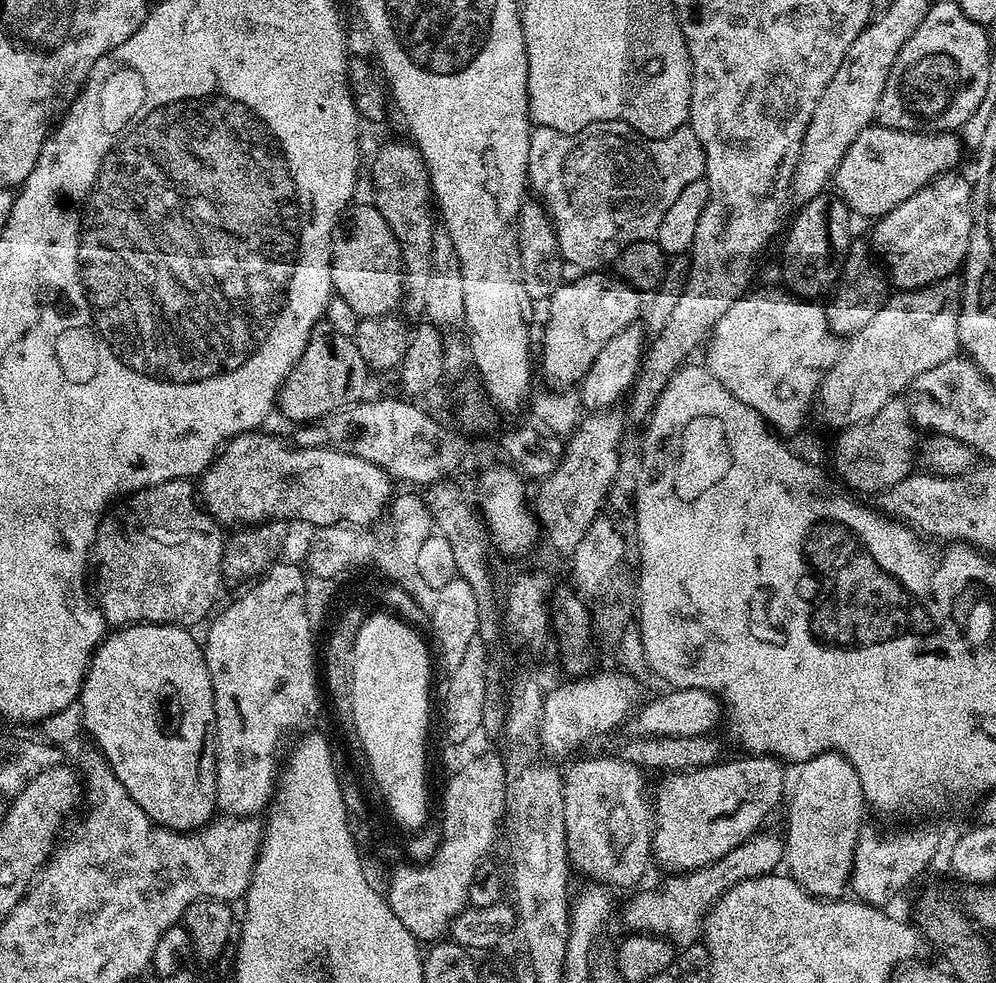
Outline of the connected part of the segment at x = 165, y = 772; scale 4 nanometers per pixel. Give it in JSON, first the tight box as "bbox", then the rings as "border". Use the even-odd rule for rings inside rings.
{"bbox":[79,624,217,832],"border":[[[129,624],[121,627],[119,630],[113,631],[113,634],[105,635],[101,640],[100,645],[92,653],[92,661],[88,664],[88,672],[84,675],[84,685],[80,688],[79,704],[82,710],[82,724],[83,731],[92,735],[92,740],[95,747],[98,749],[101,756],[103,756],[105,762],[110,766],[110,770],[114,770],[114,774],[118,778],[118,782],[122,786],[126,786],[126,790],[130,794],[130,798],[134,798],[134,802],[138,802],[138,806],[142,806],[142,810],[148,817],[155,822],[155,824],[161,824],[164,828],[172,828],[175,832],[191,832],[198,828],[203,828],[205,824],[209,823],[213,819],[214,813],[217,811],[216,806],[216,719],[214,718],[214,690],[212,689],[212,683],[210,682],[210,670],[206,666],[206,658],[204,657],[204,649],[199,639],[195,640],[191,636],[187,627],[179,624]]]}

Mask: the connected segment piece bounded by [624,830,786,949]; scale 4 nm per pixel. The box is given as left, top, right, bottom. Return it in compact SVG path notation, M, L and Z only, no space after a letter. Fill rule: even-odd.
M761 830L742 842L730 854L705 868L694 868L683 874L665 875L660 888L637 891L624 908L624 924L632 934L651 934L671 942L677 949L697 943L701 939L705 916L724 892L747 879L770 875L785 863L783 839L769 830Z

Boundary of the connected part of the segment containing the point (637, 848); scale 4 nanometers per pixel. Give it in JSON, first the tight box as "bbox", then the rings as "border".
{"bbox":[563,754,654,889],"border":[[[597,754],[589,760],[572,764],[563,773],[564,841],[568,844],[568,863],[589,881],[616,888],[635,889],[648,872],[652,857],[654,808],[650,803],[650,788],[644,785],[645,773],[615,754]]]}

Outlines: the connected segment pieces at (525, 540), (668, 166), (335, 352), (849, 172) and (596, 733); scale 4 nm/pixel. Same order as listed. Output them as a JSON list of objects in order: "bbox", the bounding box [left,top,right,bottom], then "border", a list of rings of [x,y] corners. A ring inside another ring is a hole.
[{"bbox":[478,466,541,556],"border":[[[493,466],[483,469],[480,478],[480,504],[478,512],[486,525],[491,543],[496,544],[508,556],[520,556],[527,548],[532,548],[541,539],[540,525],[530,507],[530,492],[524,489],[525,477],[515,467]]]},{"bbox":[528,120,704,270],"border":[[[611,120],[610,122],[594,122],[586,126],[586,130],[581,132],[559,132],[550,130],[550,126],[533,127],[530,134],[530,162],[528,163],[528,183],[531,191],[536,191],[544,208],[547,209],[548,218],[552,221],[552,226],[556,232],[557,246],[559,253],[565,261],[576,270],[600,270],[605,266],[611,265],[615,257],[624,251],[626,246],[630,246],[639,240],[651,240],[658,230],[658,222],[662,222],[662,217],[666,215],[666,209],[678,198],[678,193],[682,191],[682,186],[690,186],[690,182],[701,179],[704,174],[704,151],[698,142],[698,138],[692,132],[692,129],[685,126],[674,130],[666,138],[652,140],[649,136],[640,136],[632,127],[621,120]]]},{"bbox":[278,326,370,422],"border":[[[327,326],[317,327],[308,340],[302,358],[290,370],[280,385],[278,412],[288,420],[309,422],[320,420],[340,408],[356,404],[365,399],[370,369],[358,354],[355,339],[338,334]]]},{"bbox":[834,126,962,218],"border":[[[873,126],[862,130],[858,138],[854,138],[854,146],[846,150],[842,162],[838,162],[838,170],[834,177],[834,188],[849,212],[860,216],[879,218],[890,210],[902,206],[906,198],[918,194],[920,188],[925,188],[937,176],[946,176],[960,160],[962,140],[956,132],[903,132],[893,128]]]},{"bbox":[540,670,638,757],"border":[[[619,670],[611,671],[568,680],[568,683],[544,692],[540,715],[540,748],[545,757],[564,756],[582,747],[587,740],[592,742],[601,736],[615,733],[615,728],[620,723],[621,727],[633,715],[638,704],[637,681]]]}]

